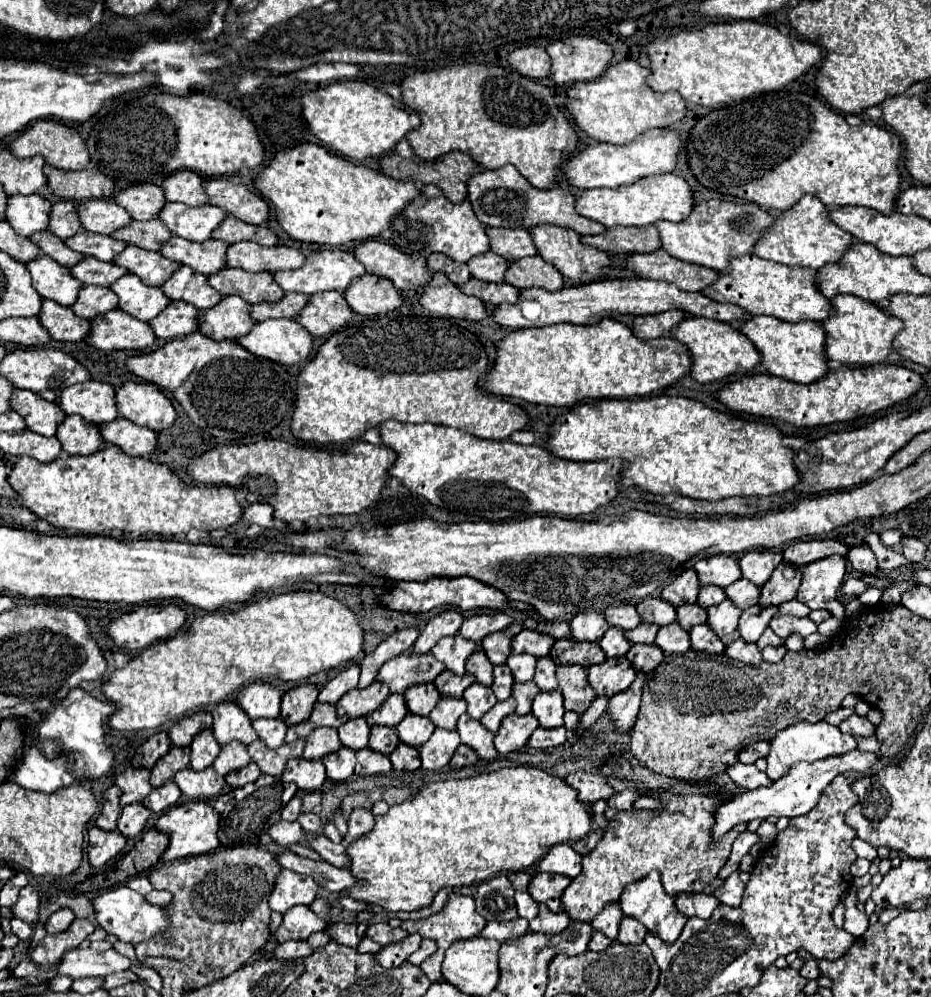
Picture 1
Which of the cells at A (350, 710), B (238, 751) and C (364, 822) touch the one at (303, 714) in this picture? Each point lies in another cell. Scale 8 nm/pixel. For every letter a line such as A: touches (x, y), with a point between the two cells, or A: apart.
A: apart
B: apart
C: apart

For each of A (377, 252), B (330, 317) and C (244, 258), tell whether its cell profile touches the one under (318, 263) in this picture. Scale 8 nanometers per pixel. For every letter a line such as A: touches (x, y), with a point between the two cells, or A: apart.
A: touches (359, 261)
B: touches (326, 290)
C: touches (290, 269)

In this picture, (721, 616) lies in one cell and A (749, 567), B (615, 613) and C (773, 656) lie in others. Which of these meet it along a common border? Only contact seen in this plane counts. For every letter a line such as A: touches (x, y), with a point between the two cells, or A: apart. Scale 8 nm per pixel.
A: apart
B: apart
C: apart

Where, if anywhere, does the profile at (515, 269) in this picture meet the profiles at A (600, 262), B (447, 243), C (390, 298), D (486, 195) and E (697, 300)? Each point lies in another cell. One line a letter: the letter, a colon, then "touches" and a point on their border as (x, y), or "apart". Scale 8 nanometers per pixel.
A: touches (552, 266)
B: apart
C: apart
D: apart
E: touches (543, 288)

